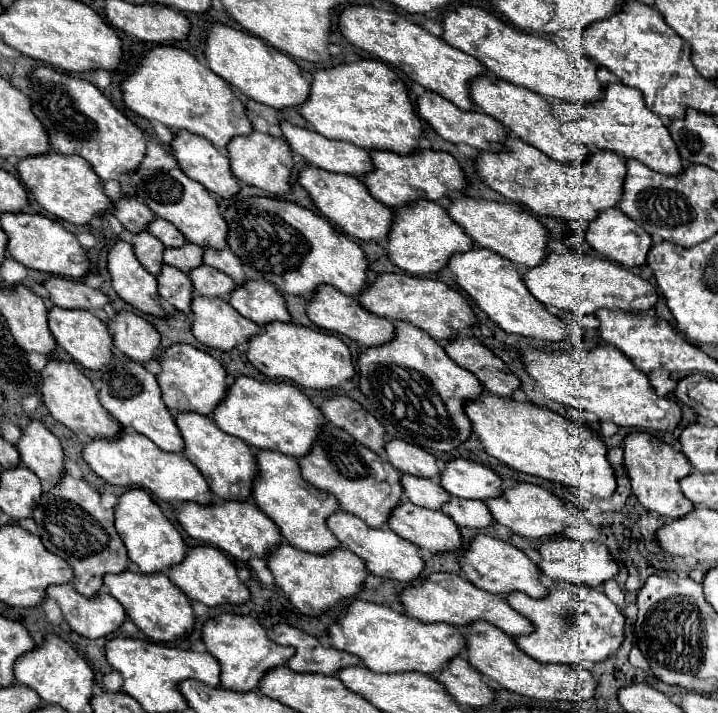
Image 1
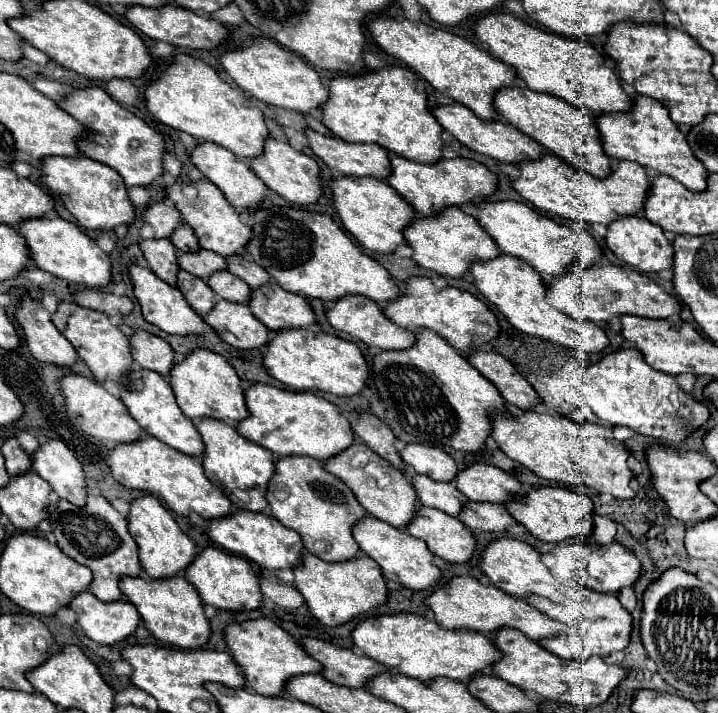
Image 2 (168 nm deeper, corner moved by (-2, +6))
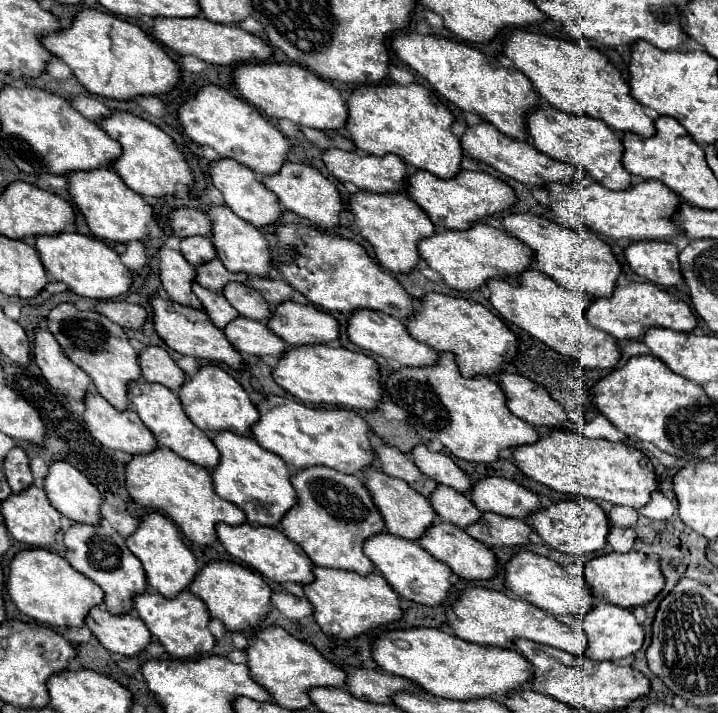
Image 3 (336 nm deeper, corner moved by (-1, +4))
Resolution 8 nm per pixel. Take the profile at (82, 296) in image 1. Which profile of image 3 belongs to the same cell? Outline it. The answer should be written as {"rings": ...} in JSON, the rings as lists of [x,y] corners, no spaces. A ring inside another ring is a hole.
{"rings":[[[100,300],[96,304],[96,312],[104,314],[122,328],[140,328],[146,318],[146,310],[142,306],[130,304],[126,300]]]}

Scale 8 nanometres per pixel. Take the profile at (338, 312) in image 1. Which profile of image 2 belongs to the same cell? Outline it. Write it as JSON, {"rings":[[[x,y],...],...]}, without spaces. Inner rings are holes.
{"rings":[[[345,296],[335,302],[335,308],[327,312],[327,318],[331,326],[339,332],[345,332],[361,342],[365,342],[369,348],[381,348],[381,350],[405,350],[415,344],[415,334],[409,330],[401,330],[395,322],[389,322],[389,318],[383,314],[383,308],[375,304],[373,300],[365,296]]]}

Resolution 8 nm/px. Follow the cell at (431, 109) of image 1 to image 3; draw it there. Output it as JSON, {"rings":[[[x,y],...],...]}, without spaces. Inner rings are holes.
{"rings":[[[484,120],[474,124],[474,126],[468,126],[460,138],[460,144],[470,158],[486,162],[494,170],[498,170],[498,172],[522,182],[522,184],[528,184],[528,186],[544,186],[546,182],[578,182],[582,178],[586,178],[584,170],[572,168],[570,164],[564,164],[560,160],[552,160],[550,156],[536,150],[528,140],[508,138]]]}

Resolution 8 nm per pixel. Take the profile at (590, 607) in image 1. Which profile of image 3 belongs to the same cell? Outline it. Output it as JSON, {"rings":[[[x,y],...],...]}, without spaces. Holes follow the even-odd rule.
{"rings":[[[598,602],[592,606],[592,612],[588,612],[586,618],[582,618],[582,630],[588,636],[588,650],[586,656],[590,660],[620,660],[624,656],[634,654],[642,642],[644,642],[644,630],[632,616],[628,608],[616,608],[616,604]]]}

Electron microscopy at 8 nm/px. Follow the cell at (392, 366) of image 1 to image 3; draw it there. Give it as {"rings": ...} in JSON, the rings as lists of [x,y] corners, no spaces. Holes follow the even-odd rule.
{"rings":[[[438,352],[438,360],[424,368],[398,368],[384,378],[384,390],[400,408],[406,410],[408,426],[424,440],[440,440],[456,458],[468,462],[494,462],[502,448],[516,448],[522,444],[534,444],[540,436],[538,432],[518,416],[514,416],[508,406],[500,386],[490,376],[466,378],[460,374],[452,352]]]}

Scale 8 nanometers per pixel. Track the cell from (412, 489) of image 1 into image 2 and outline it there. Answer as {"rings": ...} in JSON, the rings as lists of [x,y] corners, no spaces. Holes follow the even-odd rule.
{"rings":[[[415,476],[413,488],[421,500],[421,504],[429,508],[437,508],[449,516],[459,516],[467,498],[457,490],[455,482],[435,482],[429,476]]]}

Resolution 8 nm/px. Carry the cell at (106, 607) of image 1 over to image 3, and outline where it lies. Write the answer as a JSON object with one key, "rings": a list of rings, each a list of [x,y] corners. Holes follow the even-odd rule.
{"rings":[[[94,606],[86,616],[86,626],[98,638],[98,642],[122,656],[134,656],[150,642],[152,634],[148,632],[146,624],[132,614],[110,614],[100,606]]]}

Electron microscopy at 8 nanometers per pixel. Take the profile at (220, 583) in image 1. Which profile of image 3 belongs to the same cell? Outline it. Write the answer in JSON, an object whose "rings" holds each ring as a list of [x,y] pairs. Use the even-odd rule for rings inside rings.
{"rings":[[[228,560],[208,562],[198,572],[198,576],[194,578],[188,590],[196,594],[198,598],[202,598],[204,604],[208,606],[210,616],[222,620],[230,632],[252,630],[266,616],[270,608],[270,594],[272,594],[270,586],[264,582],[264,578],[258,572],[236,562],[228,562]]]}

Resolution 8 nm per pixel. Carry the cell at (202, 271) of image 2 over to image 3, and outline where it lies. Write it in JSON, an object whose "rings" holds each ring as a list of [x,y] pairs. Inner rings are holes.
{"rings":[[[218,258],[196,268],[196,282],[214,292],[220,292],[228,282],[248,282],[248,280],[250,280],[250,276],[244,272],[240,274],[240,272],[226,270]]]}

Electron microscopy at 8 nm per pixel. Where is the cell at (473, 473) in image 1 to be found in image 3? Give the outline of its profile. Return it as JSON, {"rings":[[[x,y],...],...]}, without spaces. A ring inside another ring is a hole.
{"rings":[[[498,476],[478,480],[470,488],[468,498],[480,512],[496,512],[520,520],[528,520],[528,516],[540,508],[540,500],[534,492],[526,490],[514,480]]]}

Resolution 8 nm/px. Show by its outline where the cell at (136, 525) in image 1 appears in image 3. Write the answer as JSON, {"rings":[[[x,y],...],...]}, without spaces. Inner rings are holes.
{"rings":[[[148,512],[142,516],[138,530],[126,538],[126,546],[132,550],[132,554],[142,562],[148,584],[164,594],[166,598],[174,598],[178,592],[186,590],[190,582],[194,580],[198,572],[196,556],[190,552],[190,548],[184,544],[178,528],[160,512]]]}

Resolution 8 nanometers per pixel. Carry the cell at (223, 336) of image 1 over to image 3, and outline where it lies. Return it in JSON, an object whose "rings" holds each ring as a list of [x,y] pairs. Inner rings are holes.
{"rings":[[[236,316],[232,322],[228,322],[224,334],[238,352],[246,352],[258,358],[262,356],[280,358],[280,354],[288,348],[288,344],[284,344],[284,340],[280,340],[276,334],[272,334],[266,328],[266,324],[244,316]]]}

